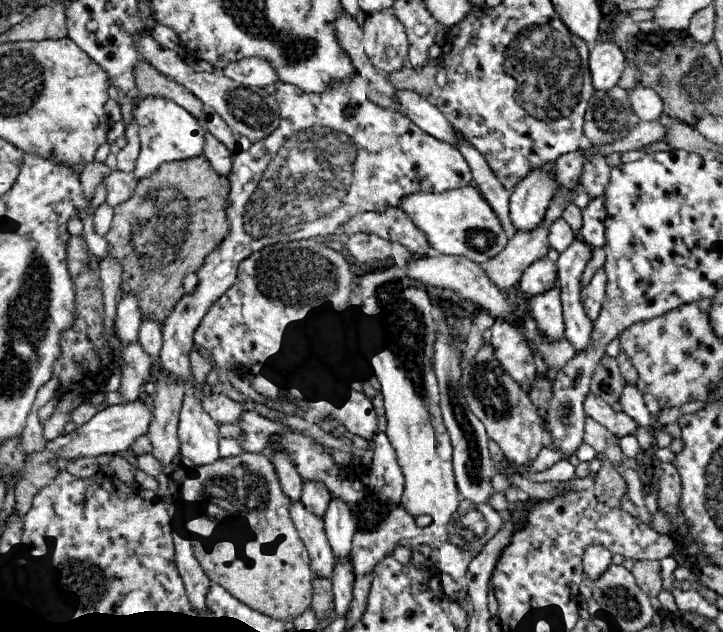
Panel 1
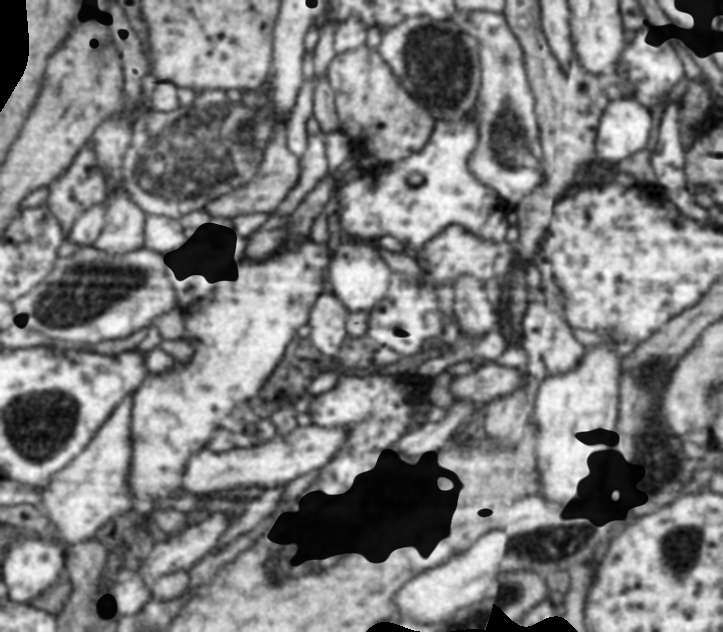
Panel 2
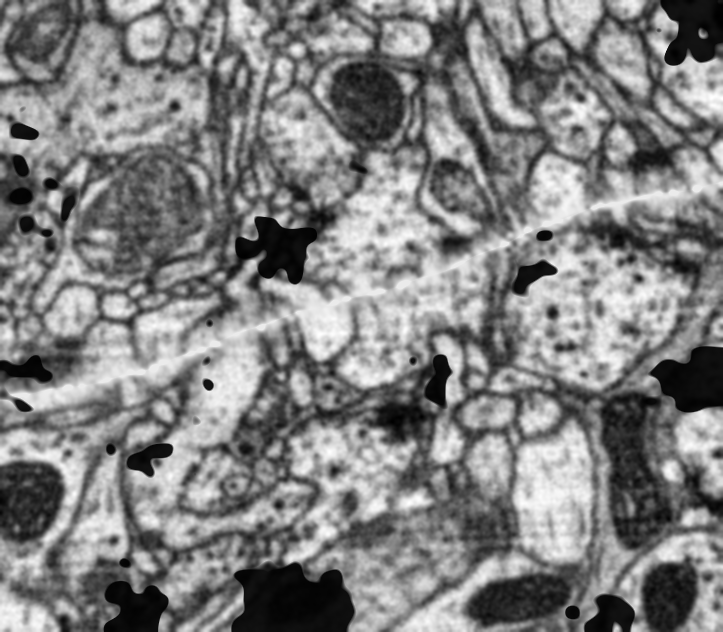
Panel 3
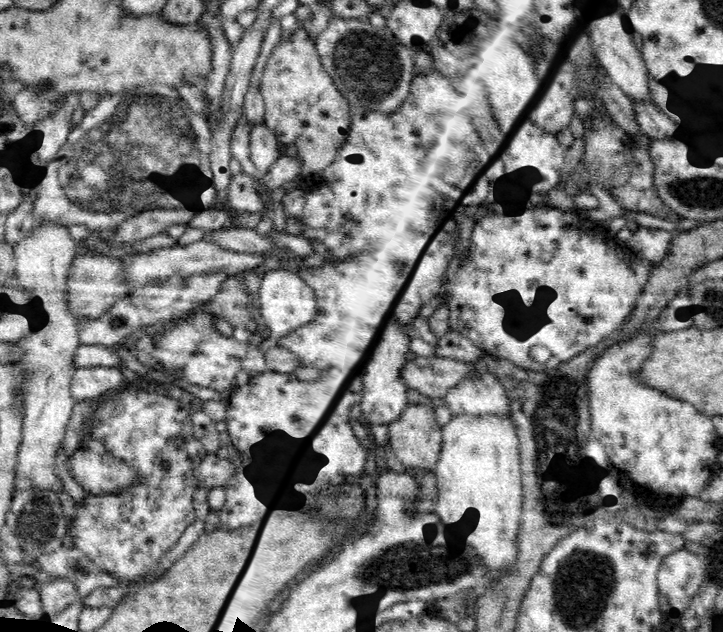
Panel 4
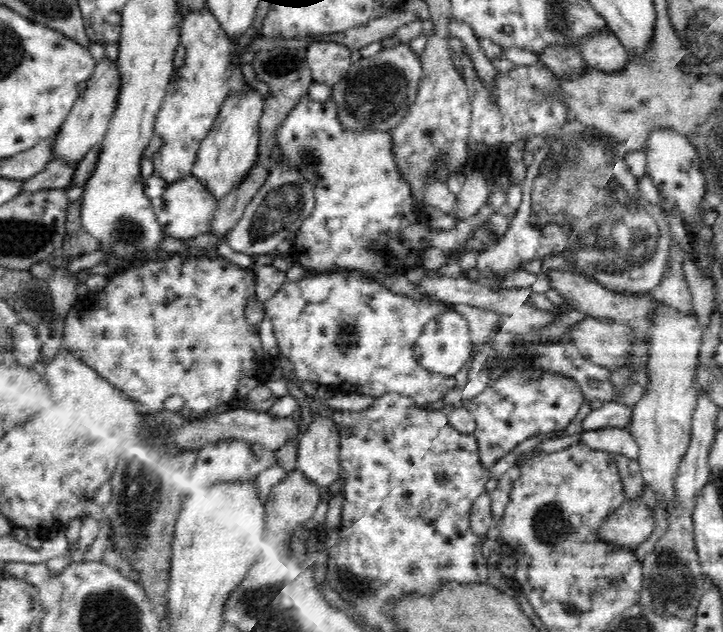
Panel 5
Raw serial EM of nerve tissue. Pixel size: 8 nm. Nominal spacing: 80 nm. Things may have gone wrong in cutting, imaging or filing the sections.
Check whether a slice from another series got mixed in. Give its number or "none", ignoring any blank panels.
1

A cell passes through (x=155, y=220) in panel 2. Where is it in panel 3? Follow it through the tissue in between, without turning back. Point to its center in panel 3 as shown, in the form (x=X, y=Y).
(x=114, y=305)

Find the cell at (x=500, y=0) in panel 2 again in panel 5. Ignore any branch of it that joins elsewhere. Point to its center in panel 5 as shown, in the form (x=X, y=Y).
(x=329, y=62)

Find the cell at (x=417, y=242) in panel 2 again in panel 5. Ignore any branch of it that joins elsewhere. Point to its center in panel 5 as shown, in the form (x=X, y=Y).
(x=362, y=220)

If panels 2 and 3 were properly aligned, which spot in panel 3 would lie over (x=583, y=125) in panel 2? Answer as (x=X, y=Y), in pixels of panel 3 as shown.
(x=520, y=182)

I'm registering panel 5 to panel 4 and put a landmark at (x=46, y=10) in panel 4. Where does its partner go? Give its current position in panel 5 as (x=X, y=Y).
(x=677, y=77)

